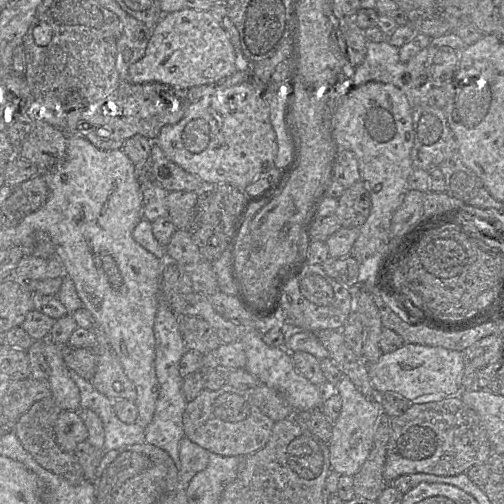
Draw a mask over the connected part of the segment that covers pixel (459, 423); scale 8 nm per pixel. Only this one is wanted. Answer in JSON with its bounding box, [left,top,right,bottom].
[383,396,491,484]

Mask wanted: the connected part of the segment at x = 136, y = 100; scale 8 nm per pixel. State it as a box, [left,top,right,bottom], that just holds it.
[67,80,191,150]

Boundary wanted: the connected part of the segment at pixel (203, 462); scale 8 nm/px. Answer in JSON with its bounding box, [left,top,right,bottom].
[179,436,209,490]

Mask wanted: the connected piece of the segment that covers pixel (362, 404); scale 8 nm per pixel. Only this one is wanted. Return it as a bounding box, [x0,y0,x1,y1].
[328,375,383,477]

